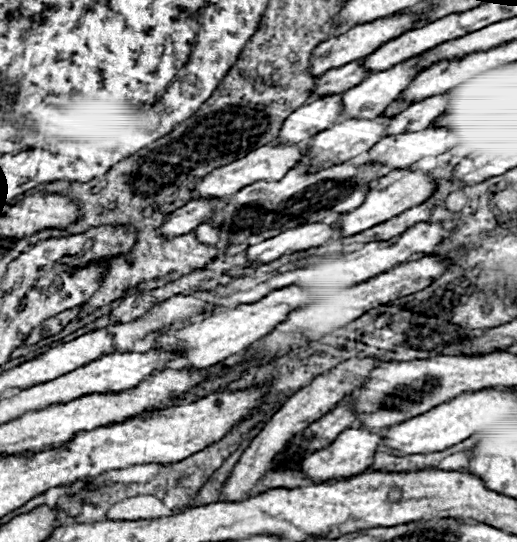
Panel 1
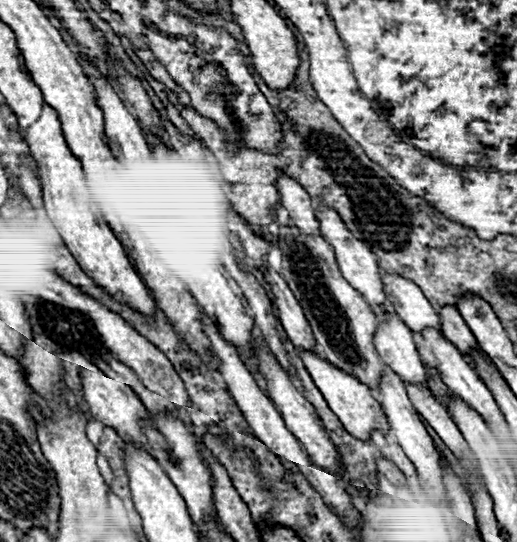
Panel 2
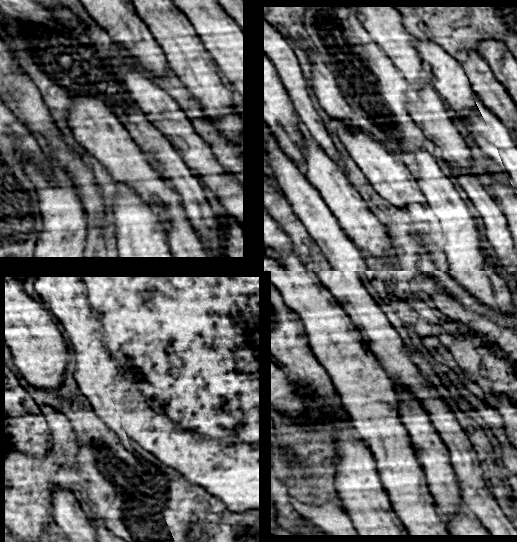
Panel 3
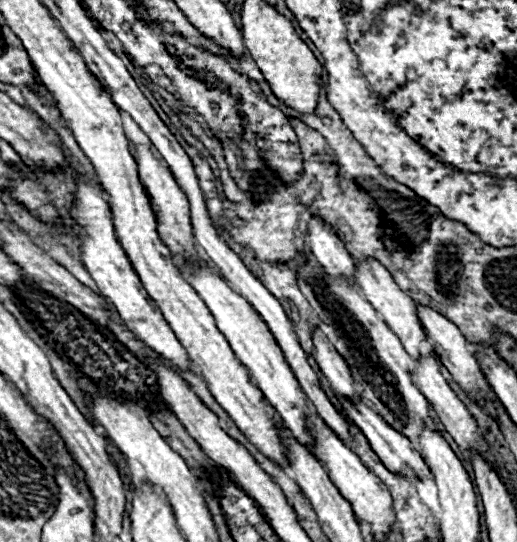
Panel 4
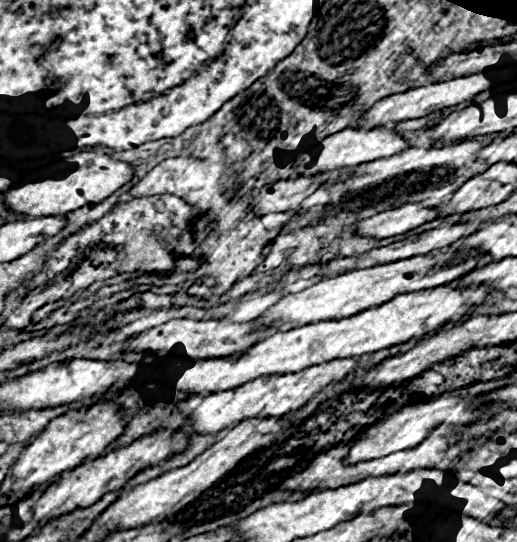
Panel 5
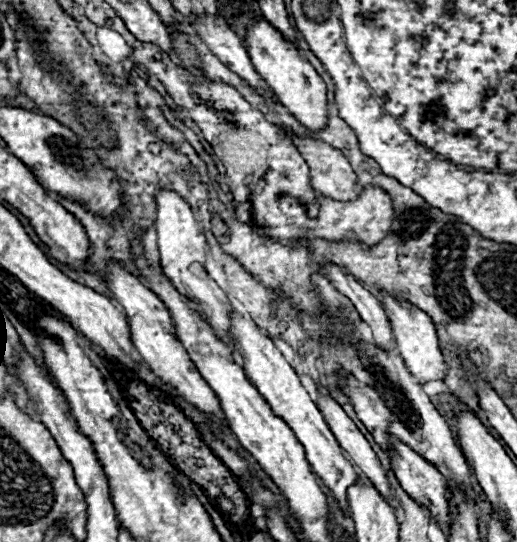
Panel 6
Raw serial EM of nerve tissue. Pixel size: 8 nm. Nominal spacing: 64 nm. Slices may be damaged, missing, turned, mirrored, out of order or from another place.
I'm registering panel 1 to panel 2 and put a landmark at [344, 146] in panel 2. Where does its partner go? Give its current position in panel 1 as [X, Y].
[156, 155]

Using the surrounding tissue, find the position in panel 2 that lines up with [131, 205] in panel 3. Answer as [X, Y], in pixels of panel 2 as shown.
[155, 486]

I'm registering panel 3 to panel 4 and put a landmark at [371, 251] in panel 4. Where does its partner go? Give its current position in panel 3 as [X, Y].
[122, 539]

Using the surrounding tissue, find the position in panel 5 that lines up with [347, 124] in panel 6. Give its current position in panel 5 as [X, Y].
[145, 142]

